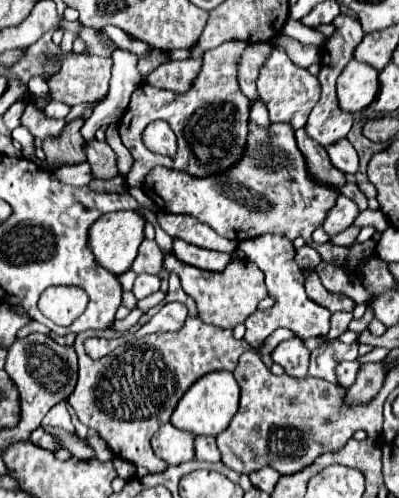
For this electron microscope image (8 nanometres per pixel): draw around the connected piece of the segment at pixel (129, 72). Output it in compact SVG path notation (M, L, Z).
M114 50L112 54L114 66L112 66L112 80L110 80L110 92L108 98L98 102L92 116L84 122L80 134L84 140L94 138L94 132L104 122L116 122L116 116L124 112L124 108L130 102L130 94L142 84L142 74L138 70L138 56L128 50Z

